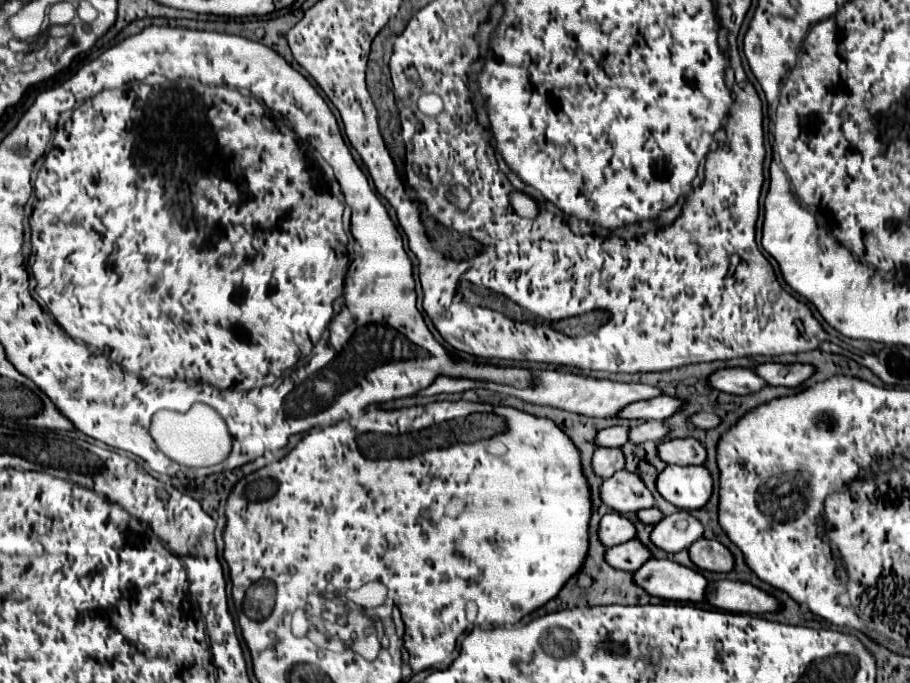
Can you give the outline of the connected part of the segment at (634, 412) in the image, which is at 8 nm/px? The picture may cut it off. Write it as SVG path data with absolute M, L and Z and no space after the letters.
M657 396L651 400L641 400L635 404L627 404L623 412L619 412L619 418L629 418L629 420L665 420L671 414L675 414L681 408L681 400L671 398L671 396Z

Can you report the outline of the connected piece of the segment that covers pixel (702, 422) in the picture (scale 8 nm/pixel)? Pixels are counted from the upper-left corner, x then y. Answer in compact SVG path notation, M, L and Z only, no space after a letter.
M697 412L689 418L689 424L693 428L715 428L719 424L719 418L713 412Z

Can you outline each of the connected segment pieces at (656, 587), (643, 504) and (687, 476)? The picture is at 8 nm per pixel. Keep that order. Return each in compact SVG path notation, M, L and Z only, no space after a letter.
M651 558L643 568L633 572L633 582L651 596L679 602L703 602L707 580L693 568L671 560Z
M619 470L611 478L603 480L599 488L601 502L619 514L637 512L653 506L653 496L635 472Z
M665 466L655 484L657 492L679 510L705 506L713 490L713 480L705 466Z

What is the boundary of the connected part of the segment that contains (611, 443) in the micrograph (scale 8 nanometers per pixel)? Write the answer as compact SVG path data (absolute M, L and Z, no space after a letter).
M613 426L613 428L603 428L595 436L595 446L599 448L621 448L627 442L627 426Z

